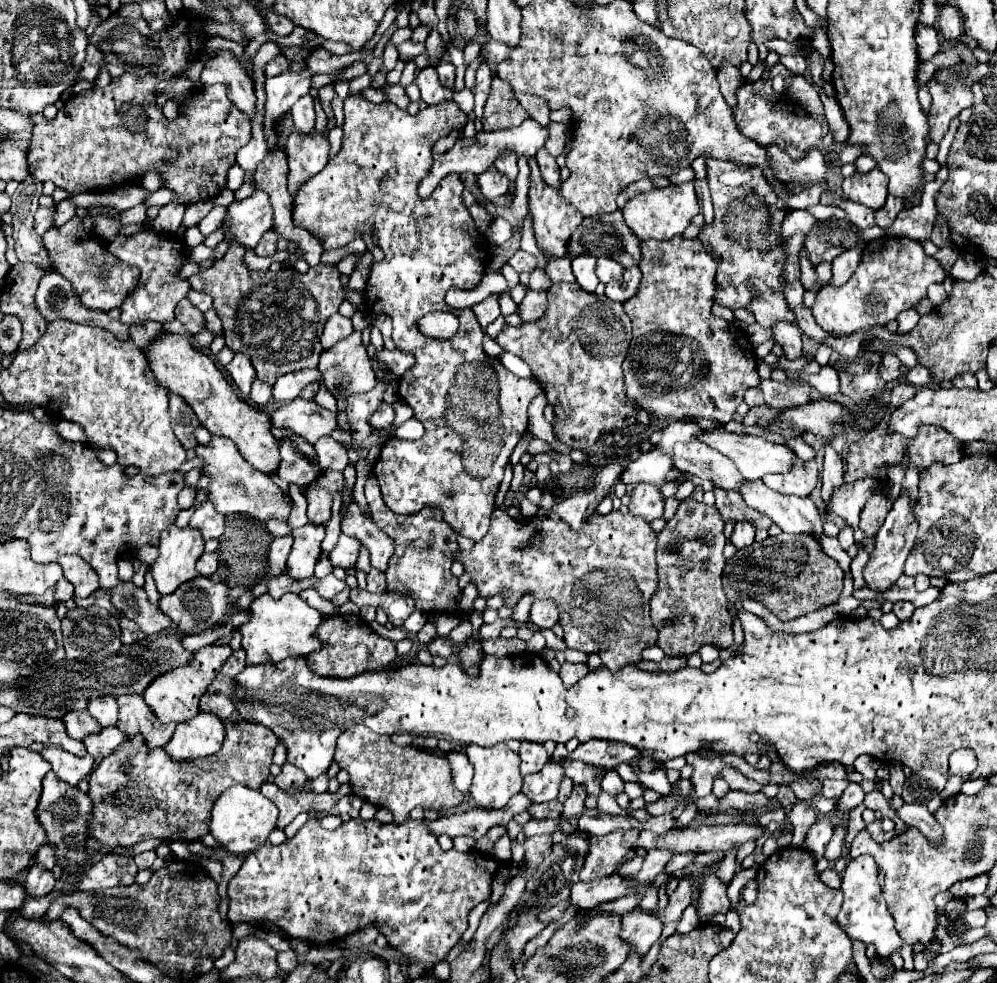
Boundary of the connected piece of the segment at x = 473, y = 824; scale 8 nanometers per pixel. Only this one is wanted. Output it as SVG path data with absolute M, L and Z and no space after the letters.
M517 793L509 805L505 805L501 811L489 811L489 809L471 809L465 813L453 813L439 817L437 821L425 821L435 835L447 833L449 837L457 835L469 835L473 839L483 837L485 831L489 831L495 825L507 825L517 813L525 811L531 805L531 801L523 795Z

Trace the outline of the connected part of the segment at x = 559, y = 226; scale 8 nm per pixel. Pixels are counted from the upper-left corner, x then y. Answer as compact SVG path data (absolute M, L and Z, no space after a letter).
M529 159L531 167L531 189L529 189L529 213L533 217L533 229L535 229L535 239L537 247L545 253L545 257L569 257L567 253L567 241L573 237L575 229L583 221L583 215L577 213L573 205L567 205L563 201L563 195L555 189L551 189L539 175L539 167L535 159Z

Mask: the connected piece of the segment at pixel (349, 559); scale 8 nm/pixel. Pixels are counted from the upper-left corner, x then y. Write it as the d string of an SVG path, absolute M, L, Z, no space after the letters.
M341 535L335 549L329 553L333 567L343 567L343 569L355 565L357 555L359 555L359 541L349 535Z

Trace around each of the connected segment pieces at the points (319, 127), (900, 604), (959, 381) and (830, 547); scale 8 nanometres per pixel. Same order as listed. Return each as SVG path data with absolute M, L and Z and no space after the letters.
M316 97L314 99L314 109L315 109L315 114L316 114L315 130L321 134L327 134L325 133L328 131L327 116L324 110L322 109L322 104L319 97Z
M897 601L895 603L895 607L893 607L893 613L901 619L901 621L905 621L905 619L909 619L911 615L913 615L913 603L909 603L909 601Z
M963 373L963 377L953 379L953 385L961 389L977 389L977 379L973 373Z
M823 535L823 537L819 537L819 543L821 543L821 547L823 547L823 551L829 555L829 557L833 557L837 563L839 563L839 567L845 571L845 573L849 573L849 565L851 565L851 557L847 555L847 551L843 551L841 549L841 545L839 545L839 541L835 539L835 537L829 537L829 535Z

